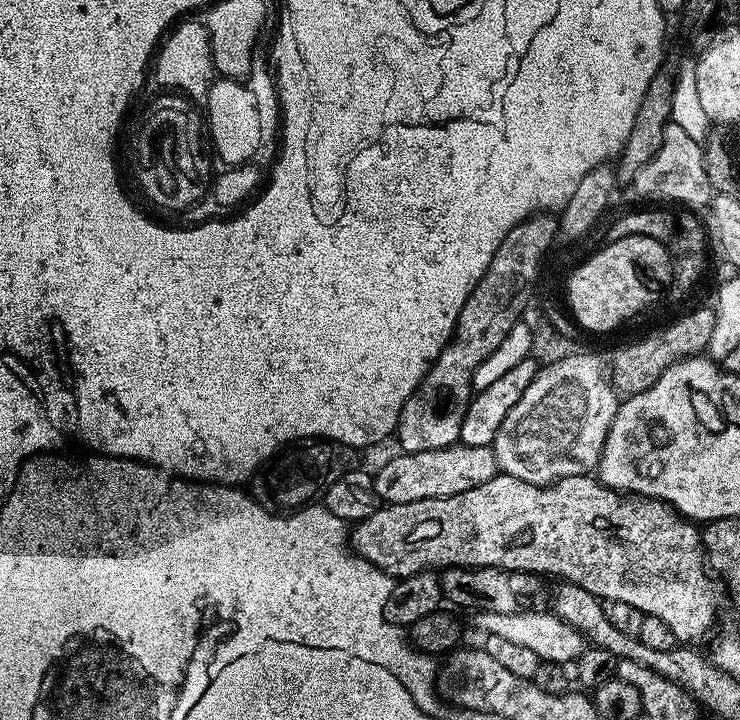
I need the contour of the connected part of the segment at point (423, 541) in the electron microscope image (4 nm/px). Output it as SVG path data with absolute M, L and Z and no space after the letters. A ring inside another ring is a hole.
M497 474L486 482L474 486L470 490L462 490L462 494L443 496L442 498L426 498L422 502L406 502L405 504L384 504L377 507L374 514L370 514L364 520L359 521L351 529L350 547L356 555L363 560L369 560L378 570L393 578L403 578L414 575L416 572L429 570L443 570L446 568L501 568L511 572L530 572L541 577L560 576L561 581L582 586L582 590L590 590L590 594L597 596L601 602L605 600L617 600L626 602L629 606L638 606L645 614L654 618L662 618L670 630L674 630L674 638L681 645L692 646L700 640L712 628L716 620L716 611L720 608L721 585L711 580L709 569L706 567L706 553L702 547L702 532L691 520L685 520L680 513L672 509L668 504L660 500L649 500L631 494L616 492L601 484L595 475L571 476L562 478L557 484L550 484L546 488L539 488L533 484L522 482L513 476Z

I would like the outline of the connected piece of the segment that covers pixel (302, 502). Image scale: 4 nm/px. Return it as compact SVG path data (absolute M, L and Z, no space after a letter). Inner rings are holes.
M323 438L315 442L300 442L293 448L296 449L285 456L273 455L271 460L260 465L250 481L251 495L270 512L287 514L319 501L324 492L342 478L342 474L353 471L355 464L352 463L358 456L357 449L350 445Z

